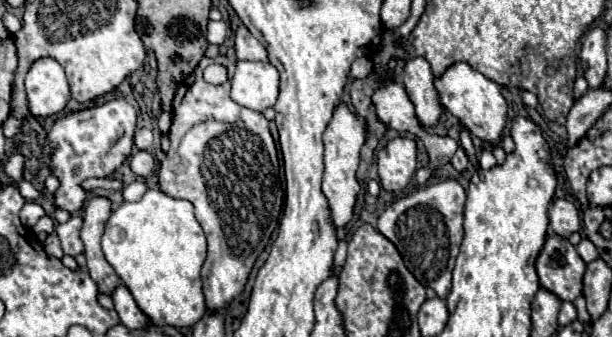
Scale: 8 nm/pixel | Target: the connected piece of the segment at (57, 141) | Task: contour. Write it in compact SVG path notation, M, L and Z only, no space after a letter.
M114 99L100 107L70 113L54 123L52 131L48 133L52 147L52 157L48 165L62 183L60 189L54 193L56 207L76 213L86 199L86 191L82 191L80 183L88 177L112 175L124 163L124 159L130 157L136 119L138 113L126 99Z

